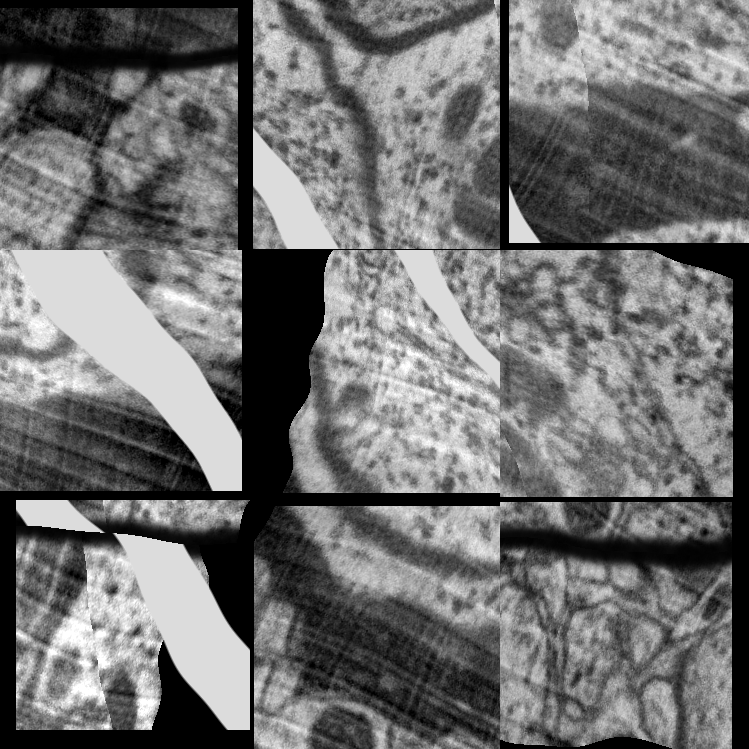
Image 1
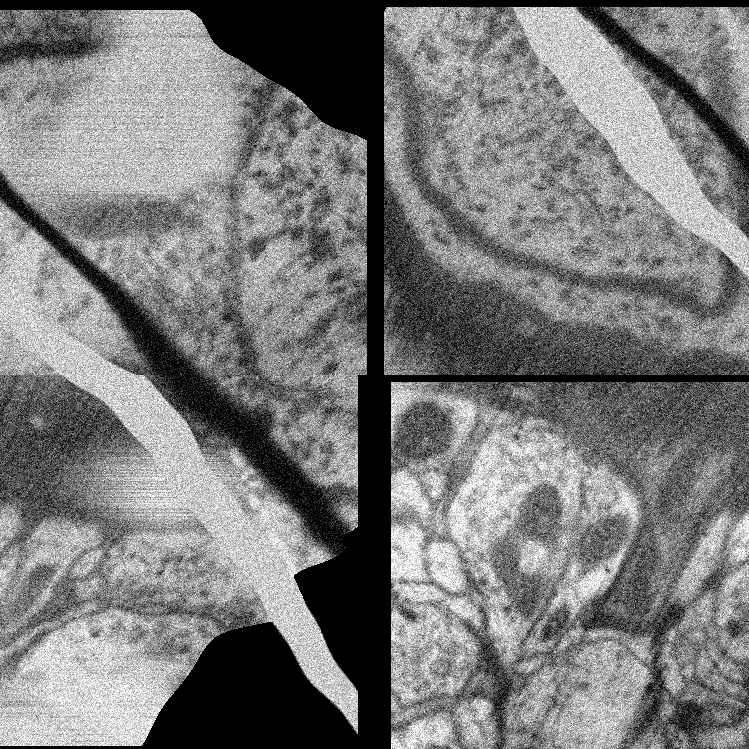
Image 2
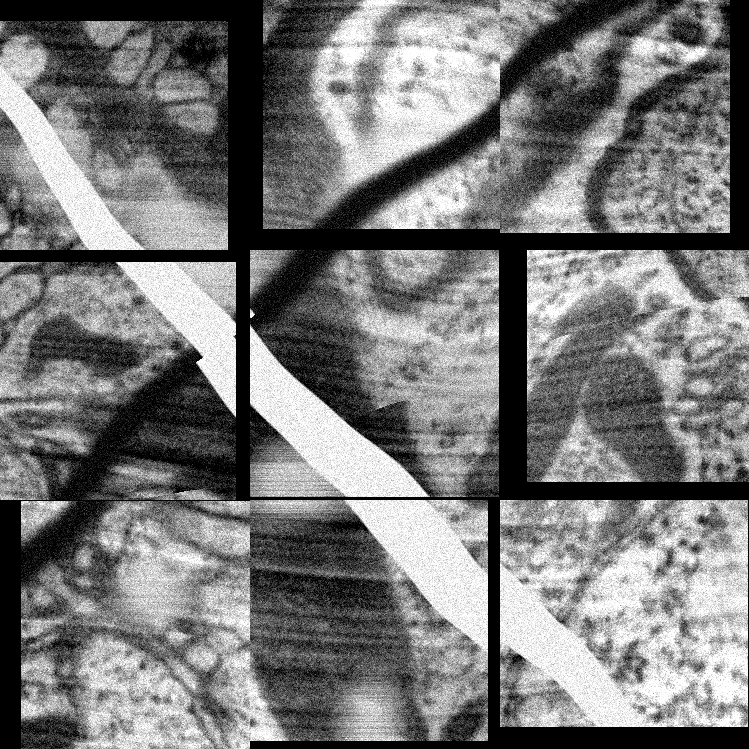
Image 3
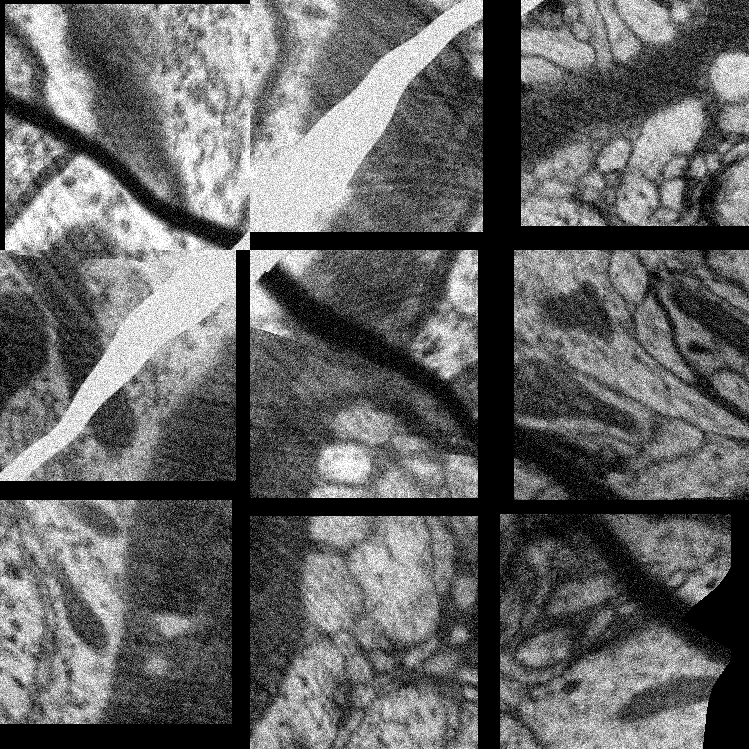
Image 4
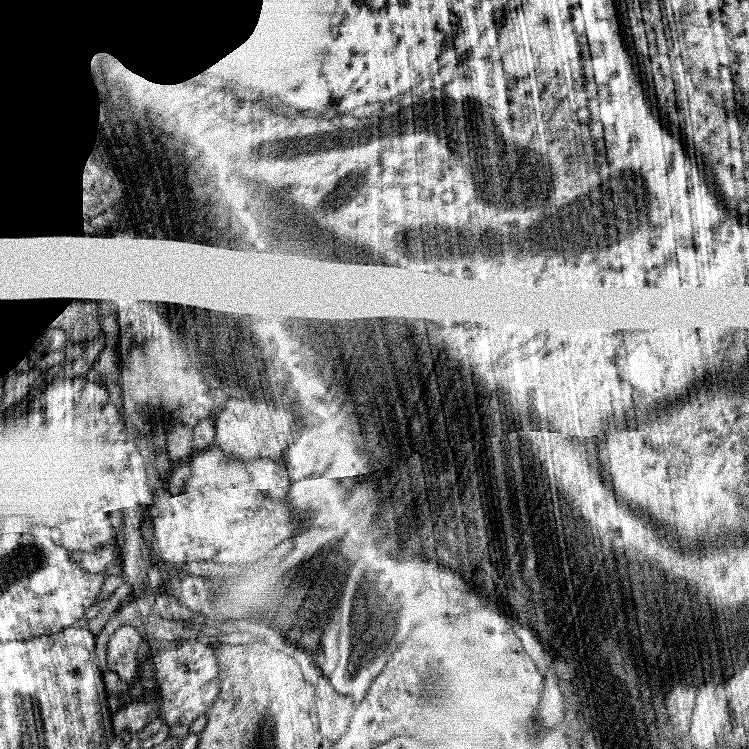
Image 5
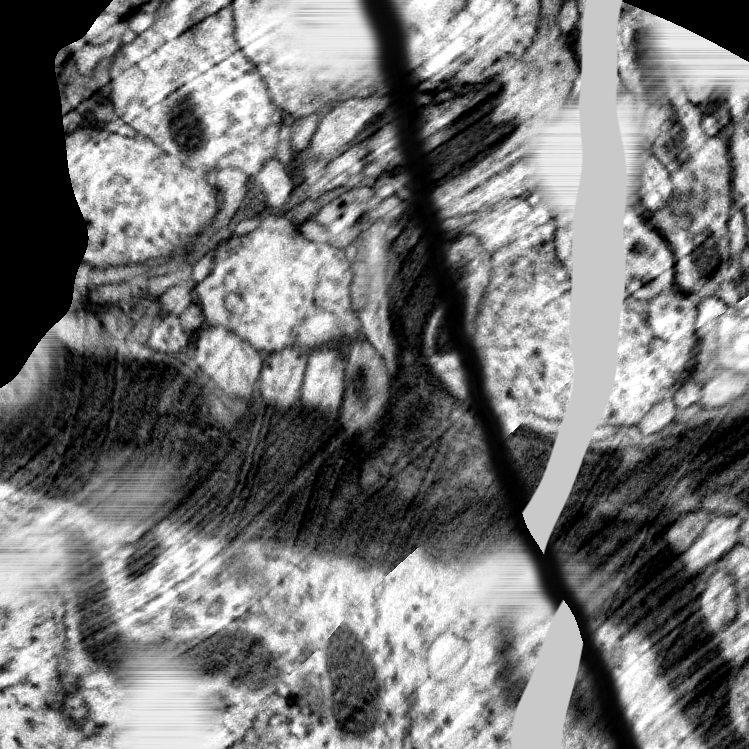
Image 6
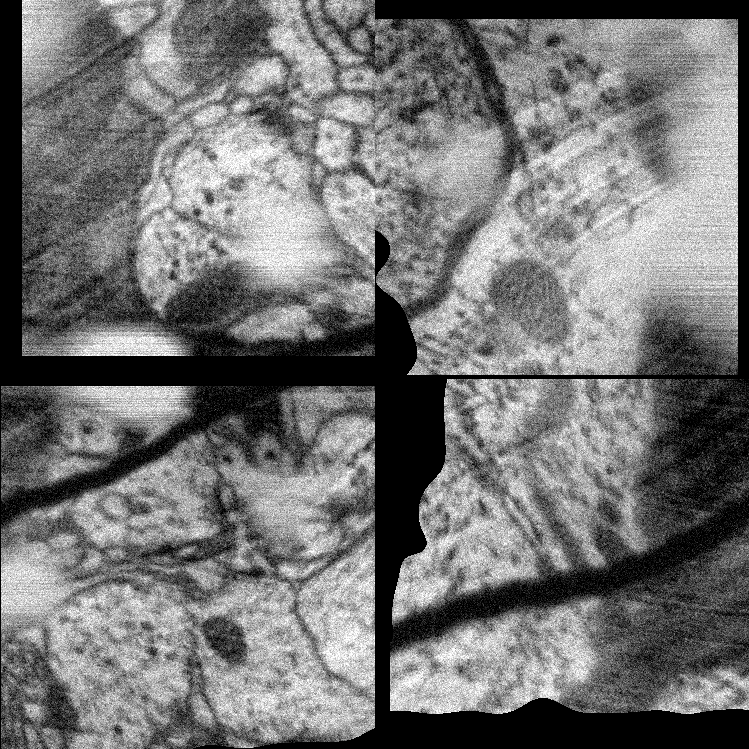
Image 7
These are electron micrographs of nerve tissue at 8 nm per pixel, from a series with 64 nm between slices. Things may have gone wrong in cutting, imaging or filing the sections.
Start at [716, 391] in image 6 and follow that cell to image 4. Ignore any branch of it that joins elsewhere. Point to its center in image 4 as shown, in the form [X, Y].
[615, 156]

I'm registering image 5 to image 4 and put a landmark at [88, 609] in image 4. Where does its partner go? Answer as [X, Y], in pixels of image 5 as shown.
[274, 160]

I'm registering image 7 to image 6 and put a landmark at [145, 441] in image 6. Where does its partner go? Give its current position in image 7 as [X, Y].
[697, 572]

